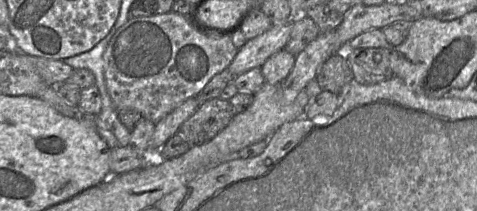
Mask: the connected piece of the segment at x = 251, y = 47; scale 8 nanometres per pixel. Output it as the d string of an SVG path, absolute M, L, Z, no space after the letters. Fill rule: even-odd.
M292 21L282 26L272 27L263 34L248 40L245 45L238 49L237 54L229 66L233 79L253 68L260 68L273 54L286 48Z

